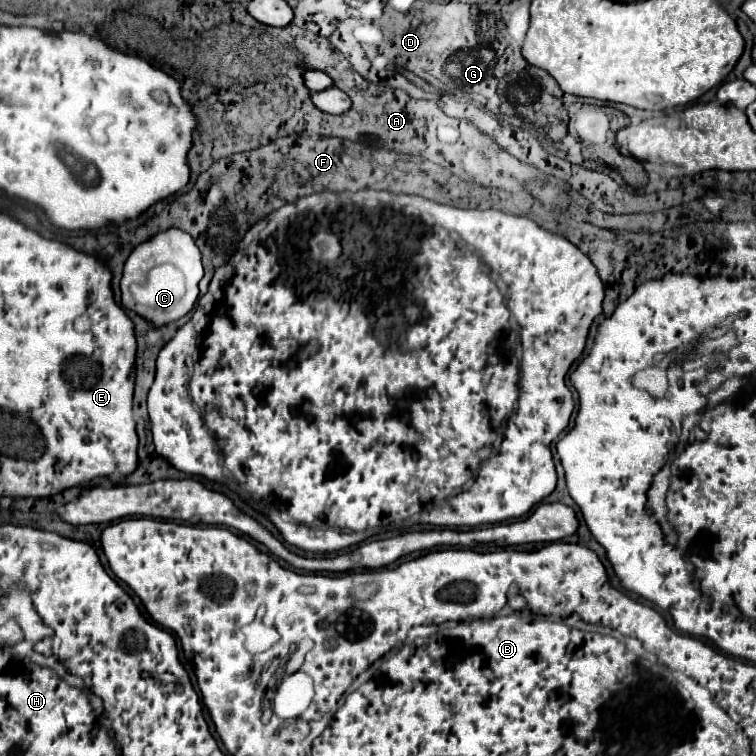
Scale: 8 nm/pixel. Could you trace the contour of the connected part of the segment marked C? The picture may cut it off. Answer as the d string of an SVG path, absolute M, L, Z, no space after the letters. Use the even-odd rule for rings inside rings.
M166 229L162 233L156 233L154 237L150 237L148 241L140 243L134 247L134 251L130 253L126 265L124 265L124 275L122 275L122 305L136 311L138 315L142 315L144 319L152 321L156 327L176 321L180 317L184 317L196 303L198 299L198 281L202 279L202 263L200 263L200 249L196 247L192 235L188 235L182 229ZM168 267L174 269L174 273L160 273L160 271L168 271Z

